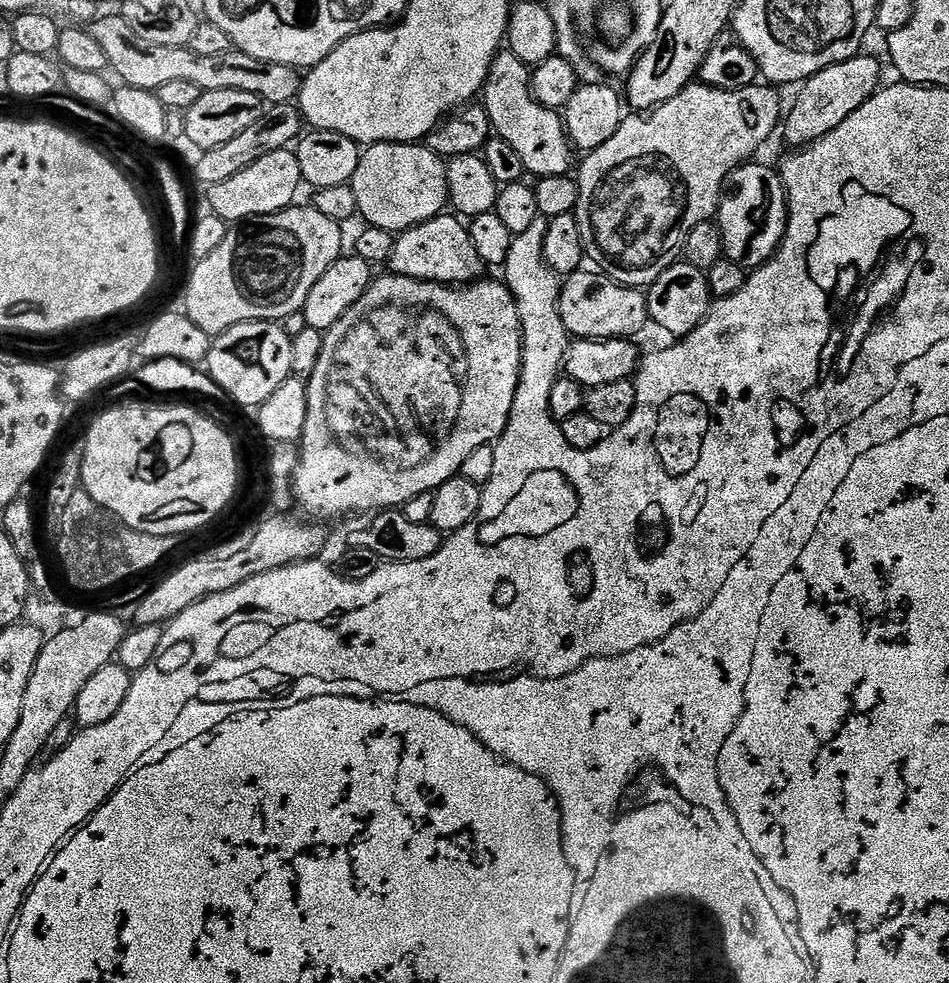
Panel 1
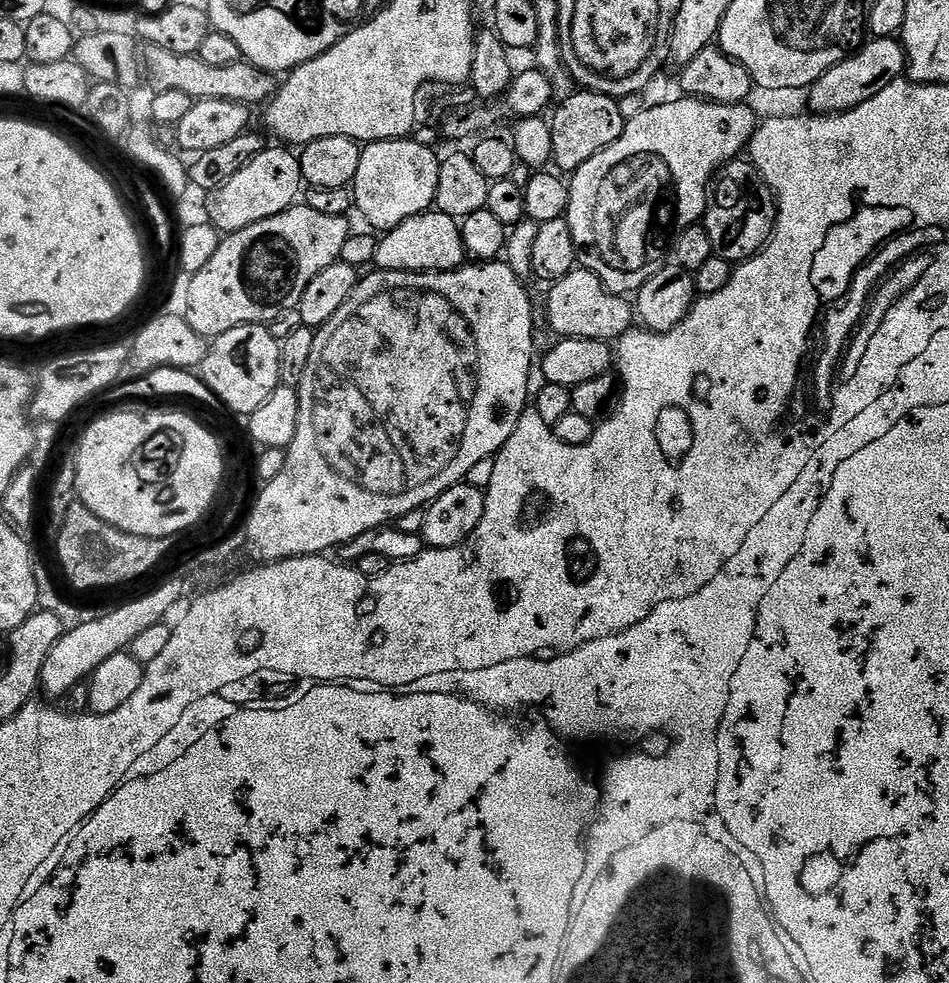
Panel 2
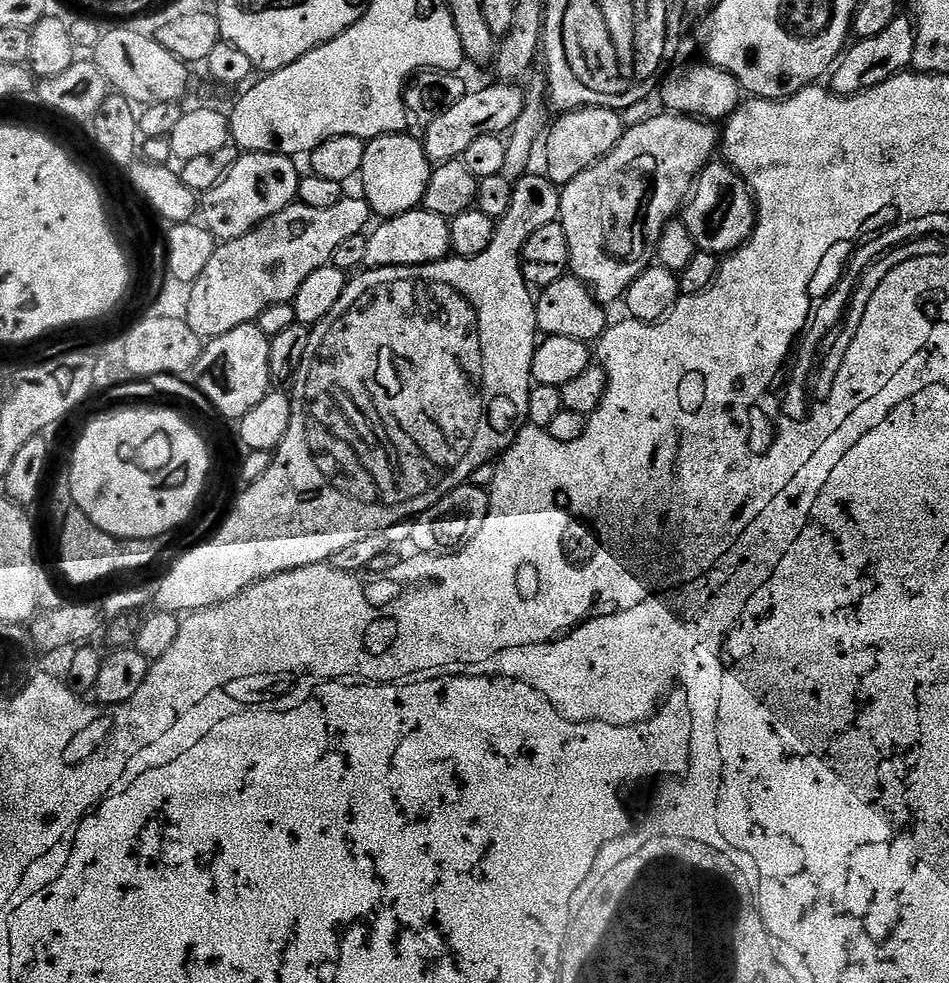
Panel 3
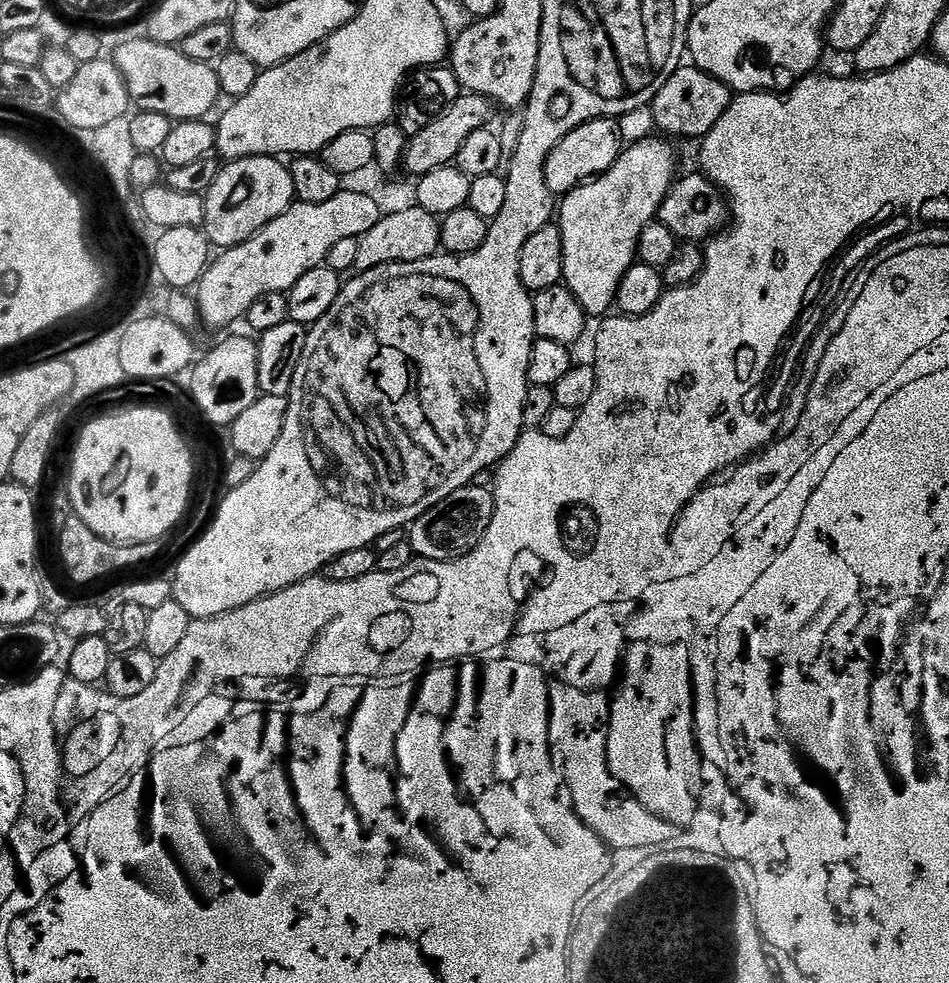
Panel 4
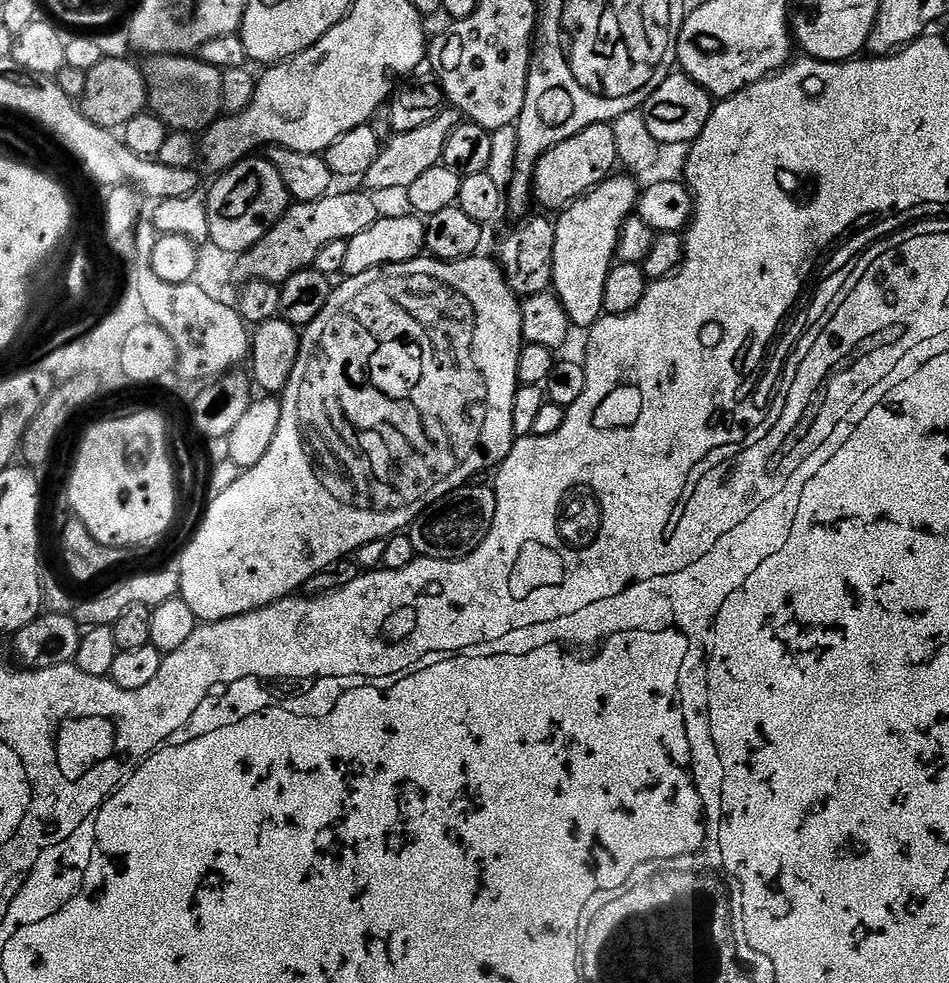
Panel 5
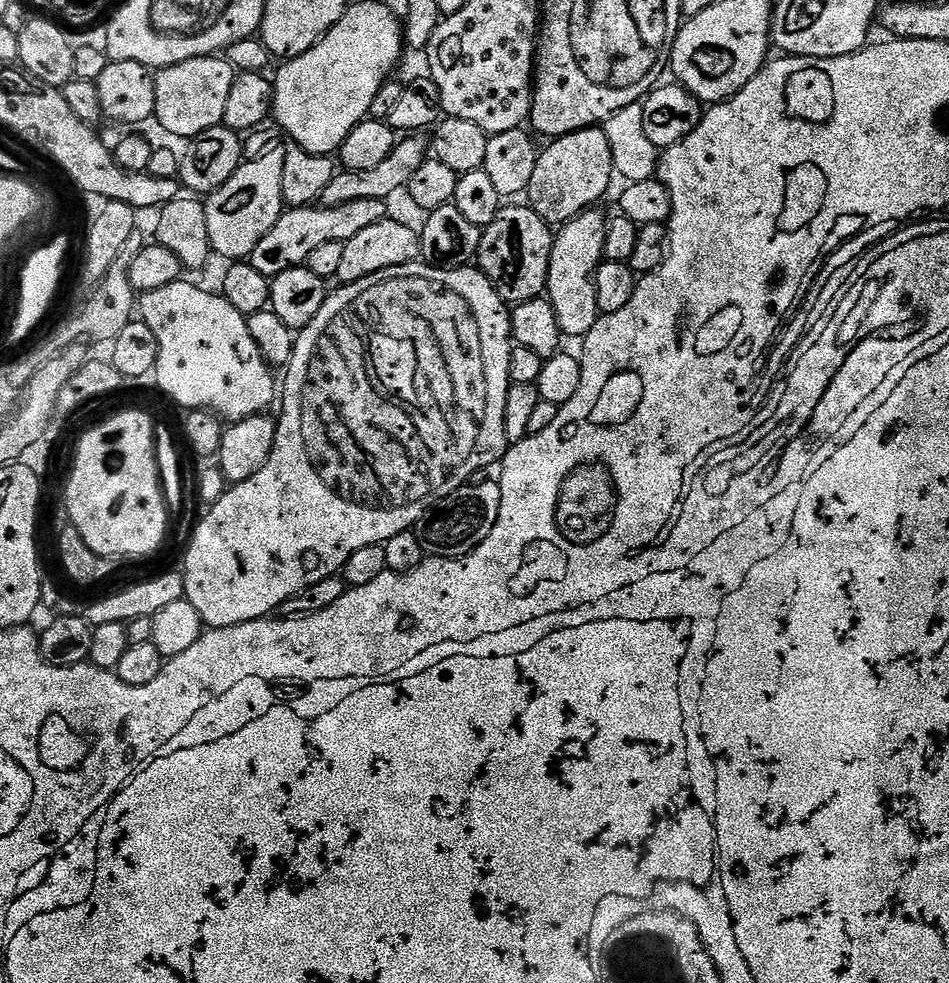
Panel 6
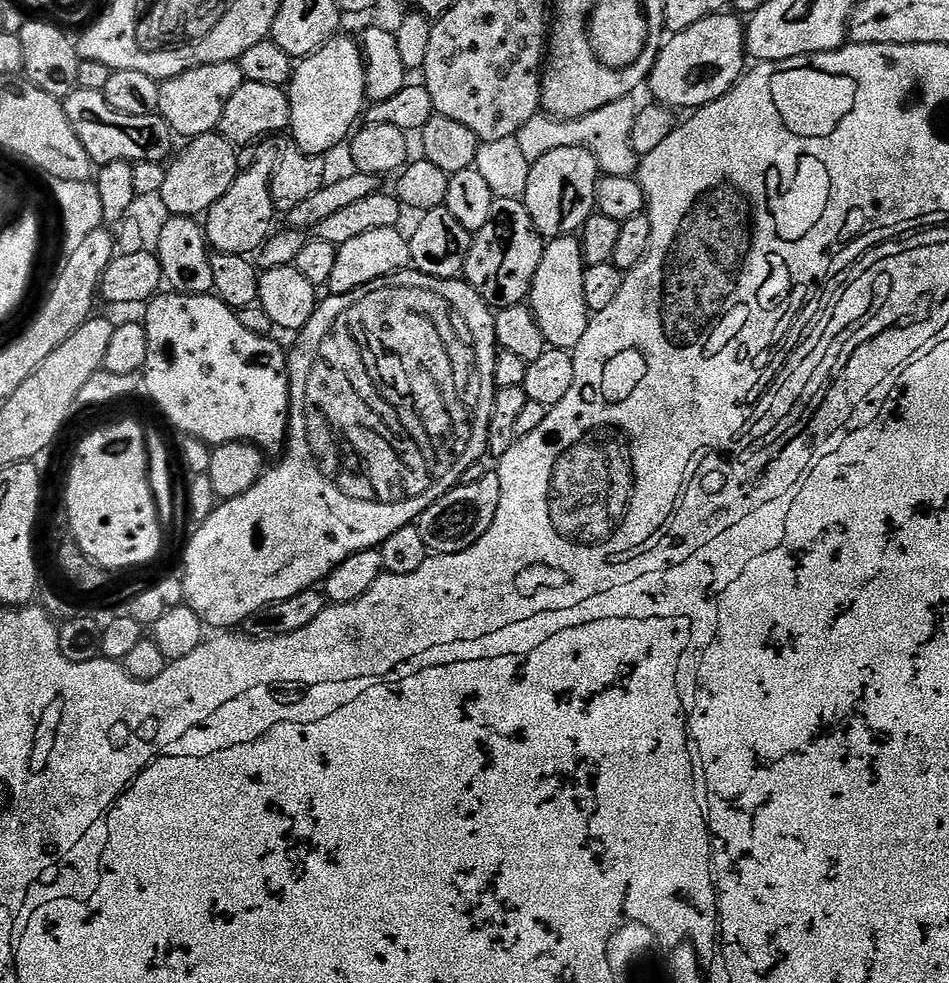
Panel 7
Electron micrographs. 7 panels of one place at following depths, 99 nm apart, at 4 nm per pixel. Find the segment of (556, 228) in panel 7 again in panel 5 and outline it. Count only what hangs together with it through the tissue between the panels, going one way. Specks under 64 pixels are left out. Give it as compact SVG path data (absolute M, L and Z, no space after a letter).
M595 124L566 142L558 142L536 163L534 177L534 200L544 208L563 210L574 203L579 196L585 196L591 188L598 187L603 180L613 175L617 167L616 143L612 124Z

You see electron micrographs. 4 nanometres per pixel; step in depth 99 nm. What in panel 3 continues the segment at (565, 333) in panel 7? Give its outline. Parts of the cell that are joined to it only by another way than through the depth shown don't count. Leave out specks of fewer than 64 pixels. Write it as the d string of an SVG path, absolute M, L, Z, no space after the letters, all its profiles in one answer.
M661 114L642 122L638 126L628 128L618 142L618 146L614 146L614 150L610 150L610 154L603 156L597 164L590 166L585 172L578 174L578 178L574 178L570 183L560 188L560 218L558 222L566 230L566 242L570 242L570 272L577 280L592 289L592 294L596 297L598 303L605 306L611 306L615 300L617 303L628 291L628 287L632 285L634 278L641 276L650 267L656 255L656 244L660 241L662 230L683 209L693 191L697 176L715 157L712 156L715 152L717 155L718 128L715 123L698 120L695 116Z

